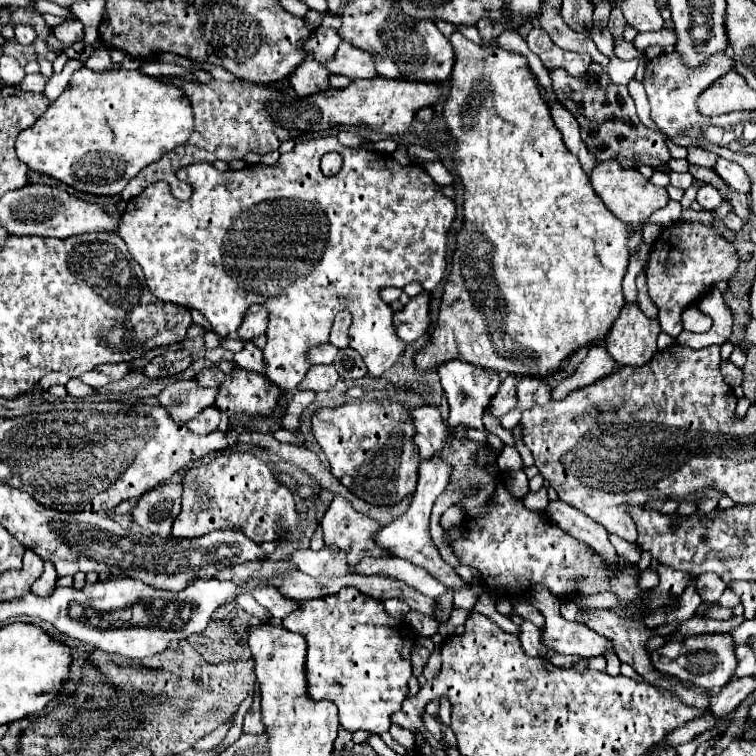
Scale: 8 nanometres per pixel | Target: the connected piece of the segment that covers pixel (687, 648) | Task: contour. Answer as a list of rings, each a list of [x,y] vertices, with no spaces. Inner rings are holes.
[[[695,635],[683,641],[671,641],[651,653],[651,663],[659,673],[667,673],[681,681],[691,681],[701,689],[713,691],[721,689],[731,681],[731,675],[737,667],[737,659],[733,655],[733,639],[725,635]]]

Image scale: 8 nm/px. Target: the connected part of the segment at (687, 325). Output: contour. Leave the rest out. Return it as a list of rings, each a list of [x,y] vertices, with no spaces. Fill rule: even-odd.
[[[689,306],[691,308],[683,311],[681,318],[683,321],[683,329],[694,333],[703,333],[711,329],[711,317],[702,313],[697,307]]]

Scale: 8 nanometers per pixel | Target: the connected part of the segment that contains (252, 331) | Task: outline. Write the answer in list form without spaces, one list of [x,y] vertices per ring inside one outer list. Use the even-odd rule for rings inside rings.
[[[253,305],[245,319],[243,325],[239,327],[239,337],[241,341],[249,341],[253,337],[259,337],[267,331],[267,309],[263,305]]]

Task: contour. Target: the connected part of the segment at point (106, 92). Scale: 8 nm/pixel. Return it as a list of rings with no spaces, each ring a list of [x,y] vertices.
[[[83,67],[83,69],[79,69],[79,71],[75,71],[71,75],[67,89],[47,107],[47,111],[35,121],[35,125],[31,125],[29,129],[25,129],[25,131],[19,133],[17,143],[15,143],[15,151],[17,151],[19,161],[23,161],[31,171],[37,171],[41,175],[49,175],[49,177],[53,177],[53,179],[57,179],[57,181],[61,181],[61,183],[77,189],[77,191],[91,193],[91,195],[119,195],[131,177],[135,177],[143,167],[159,161],[159,157],[163,153],[167,153],[169,149],[175,149],[177,145],[183,145],[187,141],[187,137],[191,135],[191,131],[193,131],[193,111],[191,111],[191,103],[187,101],[187,97],[183,95],[181,89],[171,87],[171,85],[165,85],[165,83],[159,83],[159,81],[155,81],[149,75],[143,75],[141,71],[95,73],[95,71]]]

